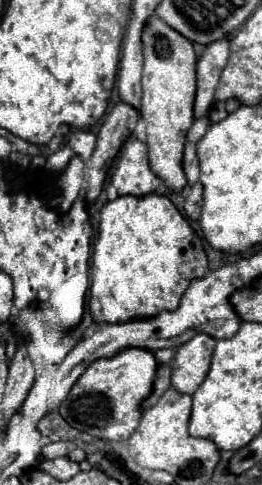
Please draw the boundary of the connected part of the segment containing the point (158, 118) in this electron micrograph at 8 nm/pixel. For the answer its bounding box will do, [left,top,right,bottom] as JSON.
[142,16,196,188]

